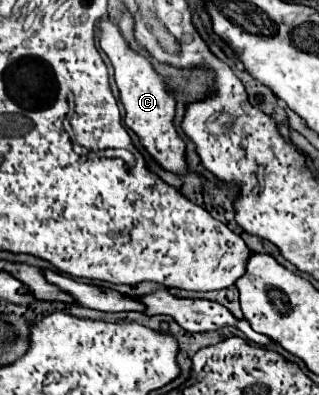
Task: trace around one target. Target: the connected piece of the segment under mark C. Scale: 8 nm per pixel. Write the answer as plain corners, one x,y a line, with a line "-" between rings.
107,19
101,21
101,49
109,55
113,67
115,67
115,81
121,93
121,103
127,111
125,115
125,125
129,129
133,129
139,137
143,147
159,161
161,167
165,167
167,171
175,171
175,173
183,173
187,171
185,165
185,143
183,139
179,139
175,127
173,127
173,115
175,115
175,101
169,95
169,89
165,87
163,79
153,71
151,63
147,61
147,57
131,51
127,47
127,43
123,41
119,27

